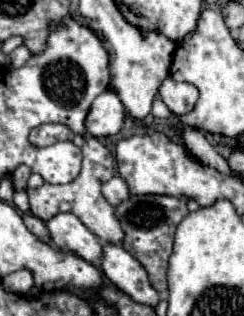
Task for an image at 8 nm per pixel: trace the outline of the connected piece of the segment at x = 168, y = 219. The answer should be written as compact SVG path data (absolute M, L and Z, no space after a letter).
M154 194L130 196L124 202L120 202L114 208L114 212L116 212L116 218L118 218L122 230L124 230L122 246L144 266L144 270L148 272L150 284L158 292L164 292L168 286L166 284L166 270L168 270L170 252L172 252L174 232L176 232L176 226L180 224L180 220L188 214L186 200L174 198L174 196L154 196Z

